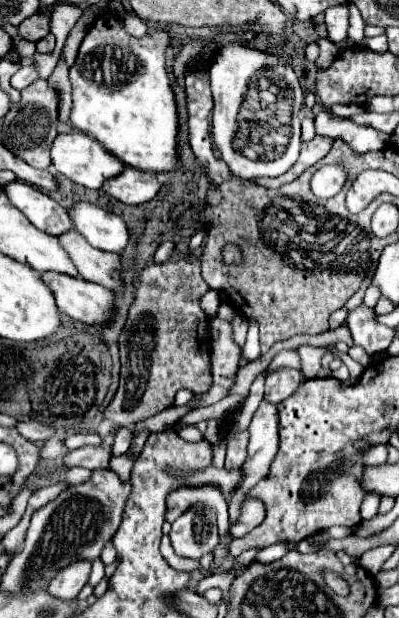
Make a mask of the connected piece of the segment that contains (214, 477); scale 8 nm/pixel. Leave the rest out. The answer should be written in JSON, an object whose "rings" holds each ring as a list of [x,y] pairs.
{"rings":[[[207,467],[205,471],[199,471],[195,475],[191,475],[187,479],[187,485],[205,485],[205,483],[215,483],[217,487],[221,487],[221,491],[227,495],[227,501],[229,501],[229,495],[231,491],[239,485],[239,469],[235,471],[227,471],[227,469],[215,469],[215,467]]]}

